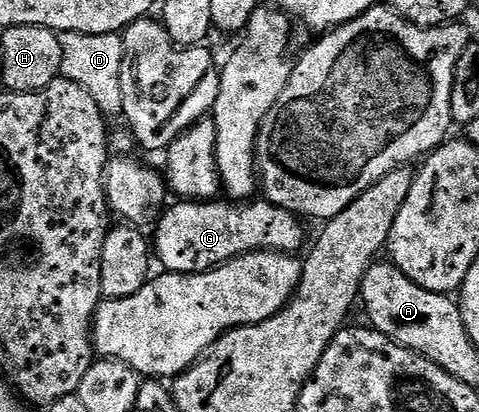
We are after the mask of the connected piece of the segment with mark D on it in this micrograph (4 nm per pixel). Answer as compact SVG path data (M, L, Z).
M77 32L59 33L60 45L64 48L64 61L60 67L63 79L78 82L86 94L98 102L98 110L102 110L105 118L123 117L122 110L122 58L124 57L123 35L110 34L78 34Z

